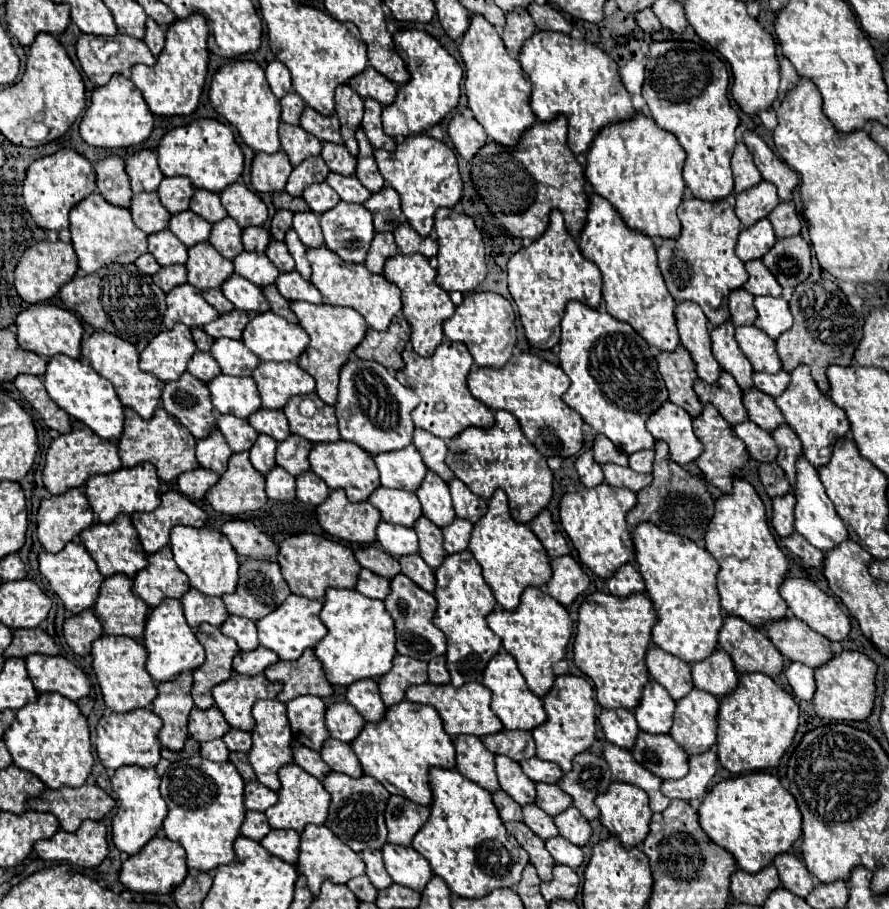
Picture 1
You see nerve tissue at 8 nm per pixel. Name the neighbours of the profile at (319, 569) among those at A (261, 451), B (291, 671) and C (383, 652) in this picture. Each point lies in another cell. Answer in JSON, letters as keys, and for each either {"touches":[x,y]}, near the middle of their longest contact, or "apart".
{"A":"apart","B":"apart","C":{"touches":[336,587]}}

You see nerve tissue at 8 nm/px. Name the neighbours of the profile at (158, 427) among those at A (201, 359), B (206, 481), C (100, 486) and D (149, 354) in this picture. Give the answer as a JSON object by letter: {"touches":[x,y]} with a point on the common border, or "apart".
{"A":"apart","B":{"touches":[186,471]},"C":{"touches":[146,462]},"D":"apart"}

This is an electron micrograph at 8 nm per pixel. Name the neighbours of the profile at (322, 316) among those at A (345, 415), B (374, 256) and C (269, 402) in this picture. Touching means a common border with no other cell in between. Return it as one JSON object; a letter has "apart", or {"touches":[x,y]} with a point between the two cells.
{"A":{"touches":[339,379]},"B":"apart","C":{"touches":[307,373]}}

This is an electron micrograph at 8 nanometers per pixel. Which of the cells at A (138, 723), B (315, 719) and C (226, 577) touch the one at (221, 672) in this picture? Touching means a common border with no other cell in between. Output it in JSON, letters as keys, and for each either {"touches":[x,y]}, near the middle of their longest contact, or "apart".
{"A":"apart","B":"apart","C":"apart"}

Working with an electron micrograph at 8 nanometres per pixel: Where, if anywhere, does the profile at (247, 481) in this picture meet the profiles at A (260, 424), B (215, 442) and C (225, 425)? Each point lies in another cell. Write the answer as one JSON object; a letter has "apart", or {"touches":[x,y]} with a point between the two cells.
{"A":"apart","B":{"touches":[227,464]},"C":{"touches":[240,451]}}

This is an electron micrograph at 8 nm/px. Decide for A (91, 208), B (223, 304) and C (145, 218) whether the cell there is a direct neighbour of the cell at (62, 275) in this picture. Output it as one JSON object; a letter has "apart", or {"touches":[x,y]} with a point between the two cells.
{"A":{"touches":[76,256]},"B":"apart","C":"apart"}

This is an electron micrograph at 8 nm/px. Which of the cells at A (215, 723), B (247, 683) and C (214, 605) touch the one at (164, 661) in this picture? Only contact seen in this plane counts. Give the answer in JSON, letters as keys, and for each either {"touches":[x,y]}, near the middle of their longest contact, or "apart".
{"A":"apart","B":"apart","C":{"touches":[185,616]}}

